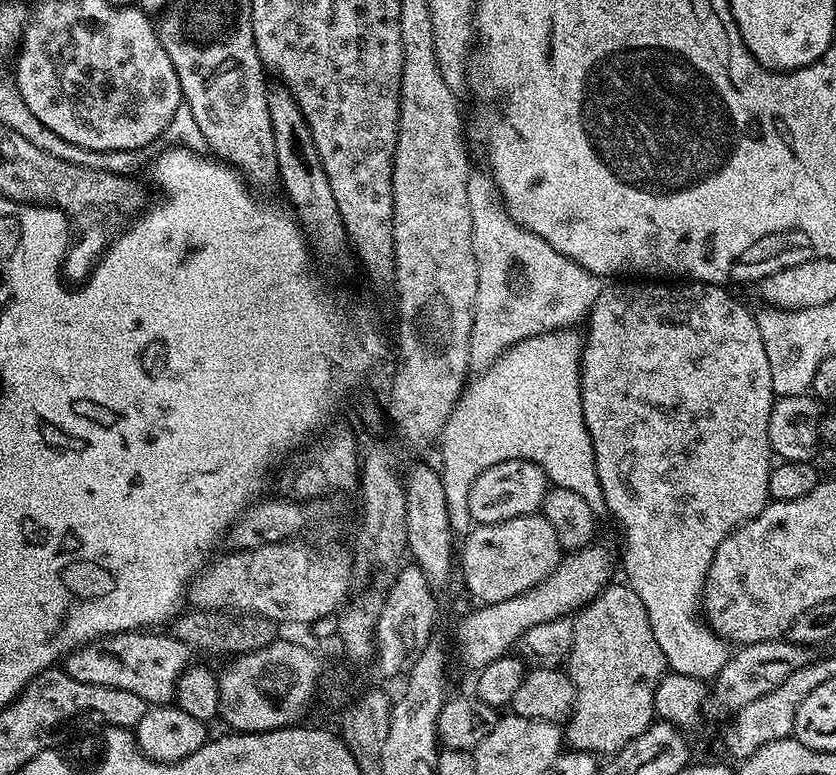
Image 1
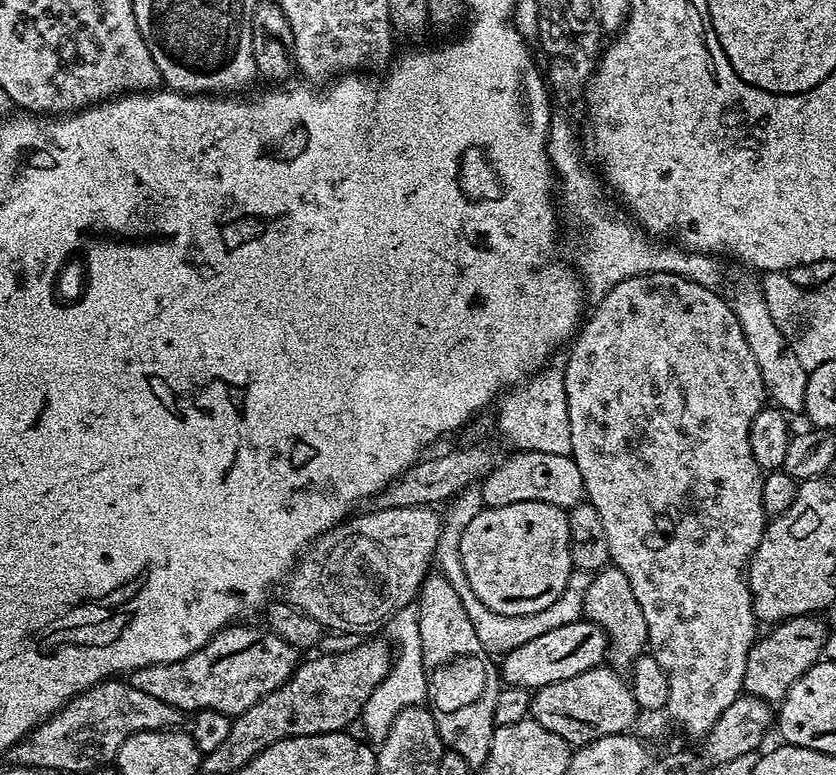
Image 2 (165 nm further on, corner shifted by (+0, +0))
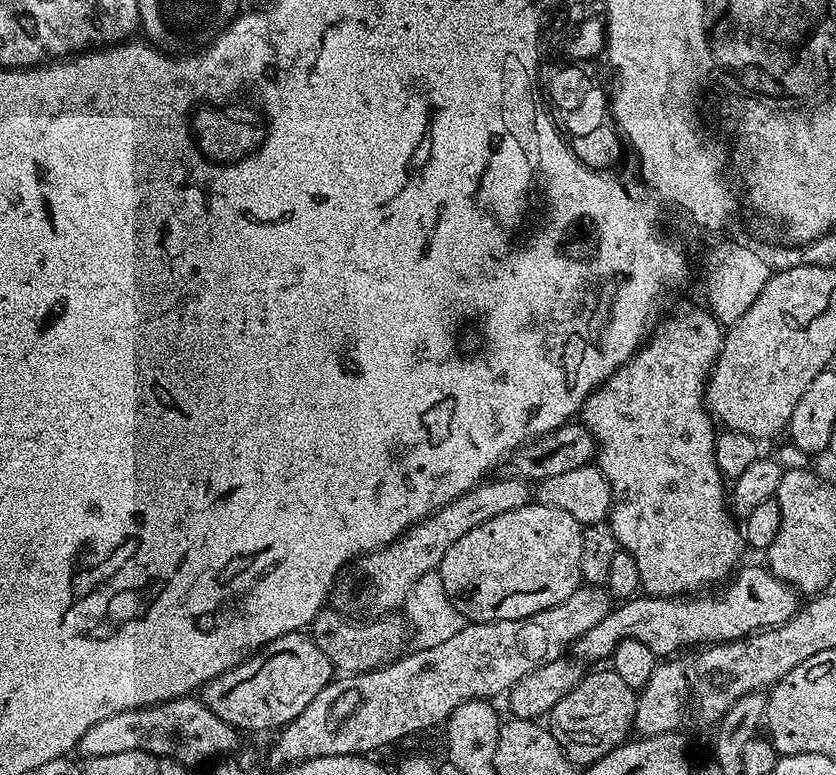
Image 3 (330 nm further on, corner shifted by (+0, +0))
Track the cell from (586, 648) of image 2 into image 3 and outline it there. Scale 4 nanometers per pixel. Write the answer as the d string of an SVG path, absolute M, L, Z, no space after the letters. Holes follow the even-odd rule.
M760 566L760 568L741 567L727 581L726 587L720 591L724 590L725 592L720 592L717 596L708 596L712 594L688 594L685 596L637 594L623 601L619 606L613 607L606 614L606 618L602 618L602 622L598 622L598 626L594 626L594 630L586 630L586 634L578 637L570 649L571 655L581 662L589 662L588 660L607 661L613 650L623 640L637 640L642 642L642 646L650 646L650 650L657 658L668 658L681 650L692 650L697 646L727 644L730 640L743 640L744 637L751 636L753 632L758 632L761 628L776 628L792 617L798 607L796 589L791 588L789 584L782 583L764 566Z

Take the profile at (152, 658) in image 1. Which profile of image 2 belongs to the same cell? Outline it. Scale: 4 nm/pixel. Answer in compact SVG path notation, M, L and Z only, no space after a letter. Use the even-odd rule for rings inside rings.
M229 626L212 638L202 650L169 664L144 666L130 673L130 683L145 694L159 698L184 714L213 708L223 716L237 717L254 702L266 698L292 677L298 667L298 650L267 627Z

